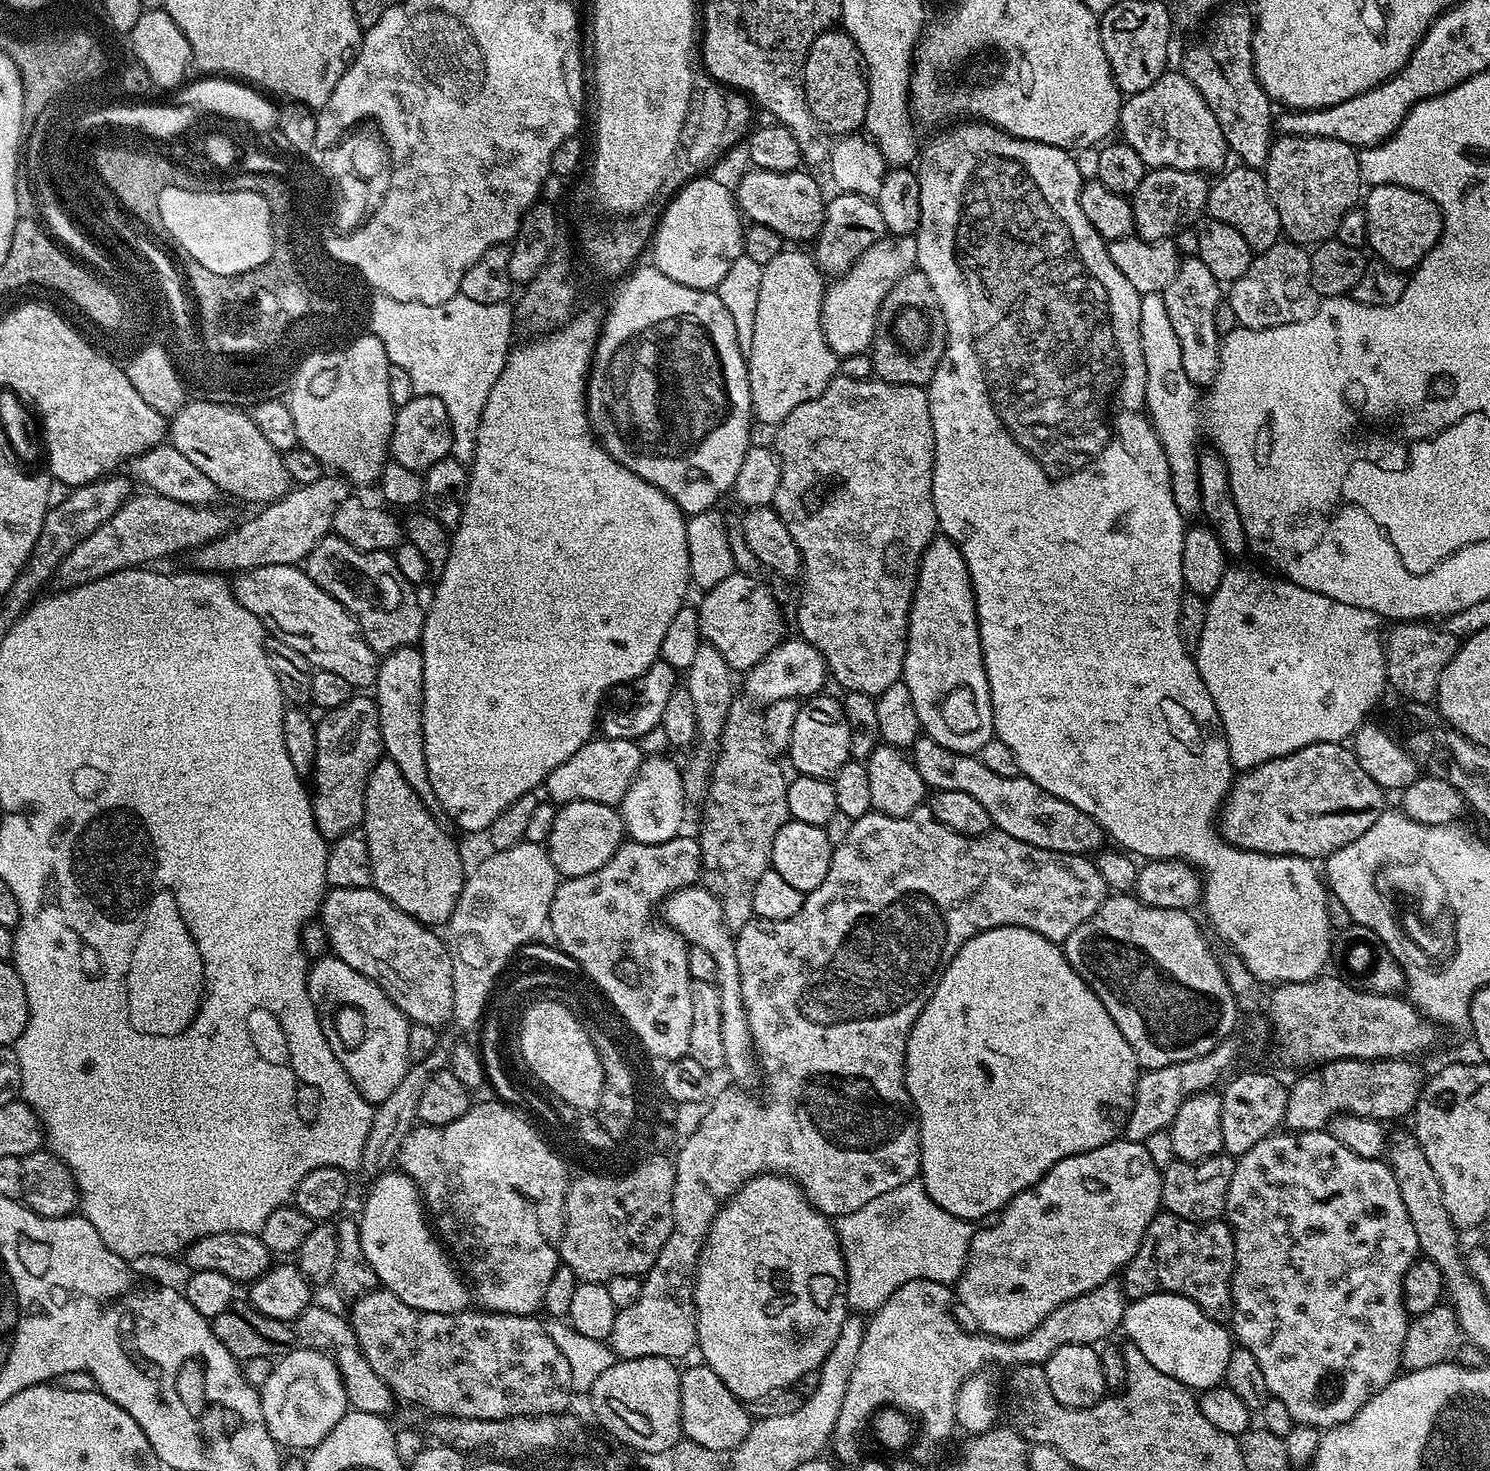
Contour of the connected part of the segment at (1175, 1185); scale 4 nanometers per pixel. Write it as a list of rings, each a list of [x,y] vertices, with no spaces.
[[[1227,1154],[1211,1156],[1202,1162],[1186,1162],[1175,1160],[1170,1166],[1162,1169],[1163,1211],[1174,1214],[1178,1218],[1186,1218],[1195,1224],[1208,1224],[1224,1216],[1226,1194],[1230,1190],[1230,1178],[1234,1178],[1236,1160]]]

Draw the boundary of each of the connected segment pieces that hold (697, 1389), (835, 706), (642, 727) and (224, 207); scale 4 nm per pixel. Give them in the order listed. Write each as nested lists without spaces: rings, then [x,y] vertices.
[[[697,1362],[693,1368],[685,1367],[681,1371],[680,1431],[687,1439],[698,1442],[698,1446],[706,1446],[706,1450],[728,1454],[744,1441],[753,1423],[749,1409],[707,1364]]]
[[[817,694],[809,696],[801,703],[798,710],[798,719],[794,721],[794,734],[790,734],[790,742],[786,753],[787,759],[792,759],[792,764],[799,775],[810,778],[822,778],[831,780],[842,770],[842,766],[850,758],[850,726],[846,726],[846,714],[844,705],[839,699],[836,700],[829,694]]]
[[[659,659],[638,679],[608,689],[598,713],[599,731],[610,738],[635,741],[639,741],[640,736],[650,735],[655,728],[657,731],[661,727],[662,710],[666,710],[666,702],[678,686],[676,676],[677,669],[671,668],[665,660]]]
[[[168,188],[157,198],[161,223],[171,226],[181,249],[214,274],[242,275],[260,268],[272,250],[272,211],[258,194],[196,193]]]

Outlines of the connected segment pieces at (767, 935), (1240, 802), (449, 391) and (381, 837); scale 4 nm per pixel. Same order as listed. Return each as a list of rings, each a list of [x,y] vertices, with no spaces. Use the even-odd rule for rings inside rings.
[[[926,806],[916,808],[902,818],[890,818],[883,816],[881,812],[869,812],[867,816],[853,820],[852,829],[846,838],[846,842],[835,845],[832,850],[832,861],[830,862],[830,870],[826,870],[826,878],[822,878],[822,886],[815,888],[813,892],[805,895],[802,902],[802,910],[798,910],[798,914],[794,914],[794,918],[789,920],[761,920],[753,918],[750,922],[746,922],[746,926],[742,926],[740,932],[735,933],[736,954],[738,958],[739,975],[742,980],[742,1002],[746,1010],[746,1018],[750,1026],[750,1034],[752,1035],[752,1047],[758,1057],[758,1068],[762,1073],[762,1080],[768,1083],[768,1093],[765,1094],[764,1100],[756,1101],[754,1097],[745,1089],[739,1086],[728,1086],[725,1092],[720,1092],[707,1105],[708,1113],[700,1120],[700,1125],[696,1129],[689,1131],[689,1137],[679,1145],[679,1151],[674,1156],[676,1166],[676,1181],[674,1182],[674,1198],[672,1205],[674,1206],[674,1222],[670,1230],[670,1238],[666,1238],[666,1246],[662,1246],[662,1250],[658,1254],[658,1258],[654,1262],[654,1266],[643,1277],[644,1285],[642,1286],[642,1294],[638,1294],[638,1302],[634,1302],[634,1306],[622,1308],[617,1311],[614,1318],[614,1330],[610,1337],[610,1347],[617,1357],[622,1360],[633,1360],[634,1358],[646,1358],[647,1356],[661,1356],[667,1360],[679,1361],[679,1356],[684,1356],[688,1351],[697,1347],[696,1343],[696,1265],[700,1259],[700,1251],[704,1248],[704,1239],[708,1237],[710,1226],[714,1222],[714,1218],[719,1214],[724,1203],[729,1200],[733,1194],[741,1188],[748,1180],[752,1180],[755,1176],[763,1176],[765,1174],[779,1174],[787,1176],[788,1179],[795,1182],[796,1185],[804,1191],[804,1196],[818,1209],[823,1216],[835,1218],[845,1216],[846,1214],[854,1214],[854,1210],[862,1210],[862,1206],[866,1206],[870,1202],[874,1202],[874,1198],[878,1198],[882,1194],[886,1194],[890,1190],[894,1190],[898,1186],[902,1186],[906,1182],[917,1179],[920,1174],[920,1118],[916,1115],[916,1108],[912,1105],[910,1094],[906,1090],[906,1078],[904,1077],[904,1055],[906,1054],[906,1042],[910,1030],[914,1026],[914,1022],[918,1018],[918,1014],[922,1014],[922,1010],[926,1006],[926,1002],[930,1002],[930,998],[934,994],[934,990],[938,986],[938,982],[942,978],[942,974],[950,966],[950,962],[958,954],[958,950],[970,938],[974,938],[980,932],[985,932],[991,928],[998,926],[1018,926],[1026,930],[1034,930],[1034,934],[1042,934],[1042,938],[1062,942],[1066,938],[1070,938],[1070,934],[1074,934],[1074,930],[1078,930],[1078,926],[1082,926],[1082,922],[1090,919],[1098,909],[1104,905],[1104,901],[1108,899],[1110,890],[1106,886],[1106,882],[1102,878],[1102,874],[1098,874],[1095,859],[1089,858],[1084,854],[1074,852],[1055,852],[1054,850],[1042,850],[1038,846],[1030,846],[1026,842],[1022,842],[1018,838],[1010,838],[1010,834],[999,830],[989,830],[982,836],[963,836],[954,830],[950,830],[946,826],[942,826],[942,822],[938,822],[938,818],[934,818],[934,814]]]
[[[1317,742],[1317,744],[1306,746],[1294,754],[1279,756],[1270,762],[1262,762],[1257,768],[1241,771],[1233,779],[1232,789],[1224,799],[1224,807],[1221,808],[1218,817],[1218,827],[1221,836],[1236,848],[1245,848],[1251,852],[1261,852],[1271,856],[1303,856],[1306,860],[1316,862],[1319,861],[1319,856],[1321,858],[1333,856],[1335,852],[1342,850],[1342,846],[1354,842],[1354,838],[1362,838],[1362,834],[1366,834],[1386,810],[1384,796],[1386,796],[1385,789],[1380,788],[1378,782],[1374,782],[1374,778],[1370,778],[1370,774],[1366,774],[1366,770],[1362,770],[1362,766],[1358,766],[1358,758],[1352,752],[1351,747],[1340,742]]]
[[[457,294],[438,306],[408,302],[408,318],[404,320],[370,316],[371,335],[386,346],[389,364],[402,366],[410,374],[416,395],[433,396],[446,406],[452,431],[450,455],[466,466],[471,465],[476,453],[478,426],[486,398],[498,374],[502,374],[513,343],[514,308],[510,305],[508,302],[483,304]]]
[[[386,758],[377,762],[366,782],[362,825],[370,850],[372,884],[398,910],[429,926],[447,925],[466,877],[464,860],[440,822],[410,790],[410,782],[402,778],[394,762]]]

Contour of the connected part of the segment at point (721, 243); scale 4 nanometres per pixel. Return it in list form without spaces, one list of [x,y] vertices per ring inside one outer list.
[[[697,178],[689,180],[668,201],[658,223],[655,225],[654,239],[650,244],[652,252],[651,263],[666,278],[678,282],[682,286],[697,288],[703,292],[714,290],[726,278],[726,270],[734,266],[734,262],[744,250],[745,225],[740,224],[742,213],[736,207],[736,197],[733,189],[728,188],[720,180],[704,180],[708,178]]]

